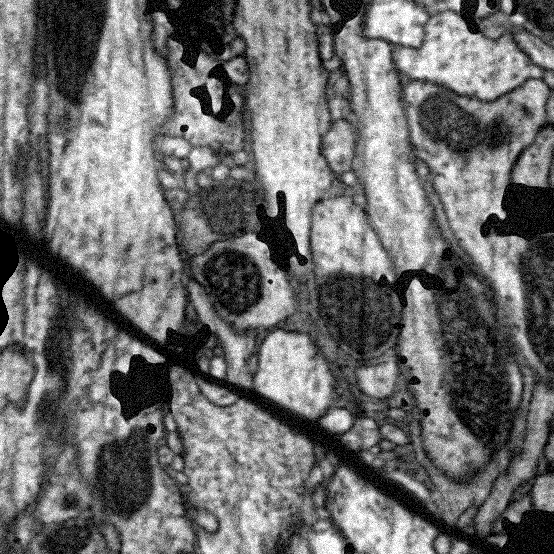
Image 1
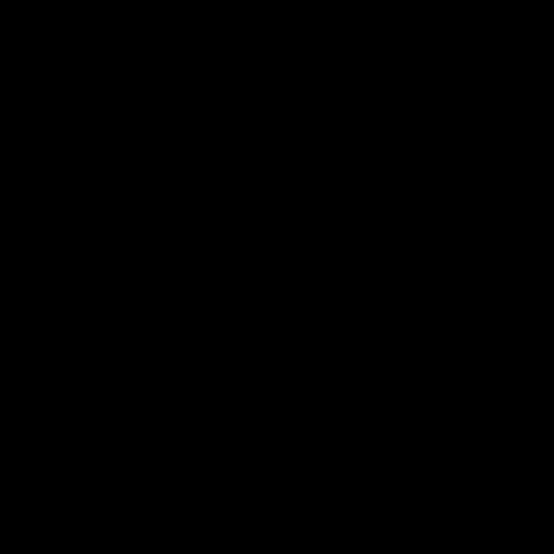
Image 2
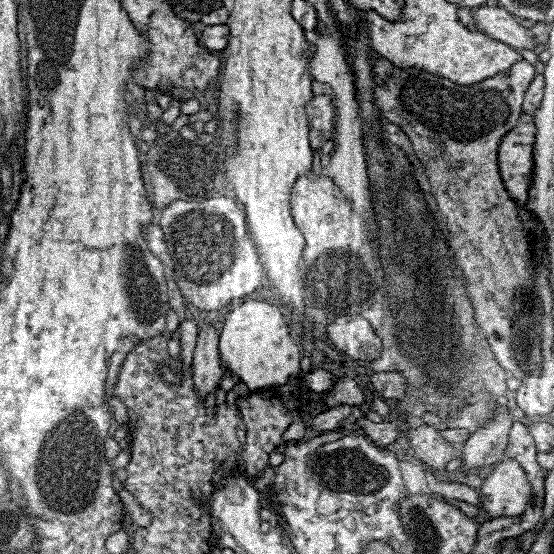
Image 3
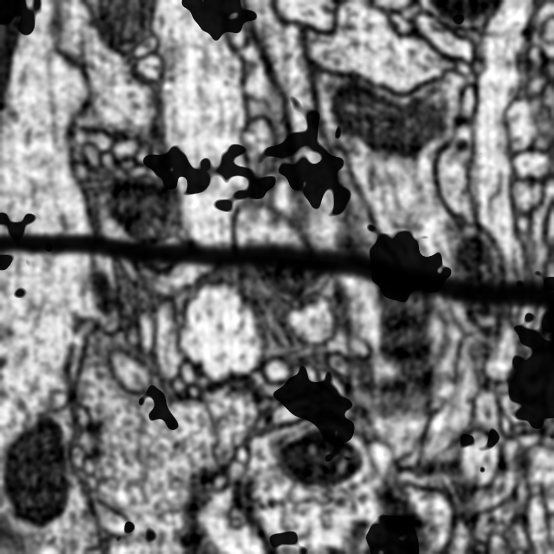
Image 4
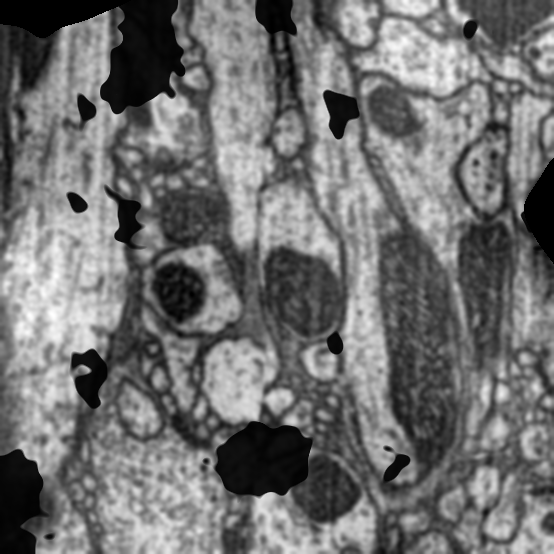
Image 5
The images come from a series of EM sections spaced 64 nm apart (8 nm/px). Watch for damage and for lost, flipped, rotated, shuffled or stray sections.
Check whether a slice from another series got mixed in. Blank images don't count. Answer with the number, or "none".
none

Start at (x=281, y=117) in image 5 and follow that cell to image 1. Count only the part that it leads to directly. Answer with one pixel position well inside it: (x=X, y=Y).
(x=338, y=145)

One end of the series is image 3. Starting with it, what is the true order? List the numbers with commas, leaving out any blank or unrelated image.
3, 4, 1, 5

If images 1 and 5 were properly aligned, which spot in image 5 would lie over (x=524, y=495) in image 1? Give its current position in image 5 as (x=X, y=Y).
(x=455, y=493)

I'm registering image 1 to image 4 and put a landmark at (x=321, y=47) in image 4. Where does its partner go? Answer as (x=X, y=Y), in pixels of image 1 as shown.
(x=407, y=60)

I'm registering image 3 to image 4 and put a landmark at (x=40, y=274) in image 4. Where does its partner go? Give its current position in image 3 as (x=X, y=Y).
(x=86, y=276)

